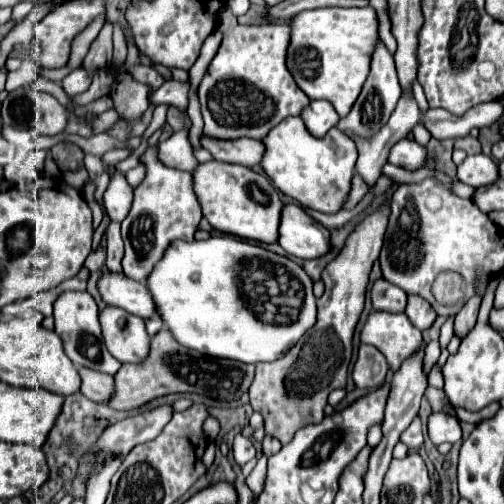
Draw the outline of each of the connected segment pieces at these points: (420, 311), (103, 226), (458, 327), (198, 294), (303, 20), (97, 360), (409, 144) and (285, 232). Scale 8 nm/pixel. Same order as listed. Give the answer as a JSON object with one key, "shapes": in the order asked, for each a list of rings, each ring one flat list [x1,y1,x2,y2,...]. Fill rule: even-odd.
{"shapes":[[[408,296,408,306,406,306,406,312,404,312,410,322,418,328,418,330,428,330,434,320,436,320,436,312,432,310,432,306,420,298,420,296]],[[101,200,101,202,99,202,99,205,101,207,101,210,103,212,103,220,101,222,101,224,99,225,98,228,95,229,94,233,93,233,93,238,92,238,92,251,95,251,97,249,97,247,99,246,99,243,110,223,110,218,107,214,107,211,105,209,104,206,104,202,103,200]],[[474,296,470,298,464,308,456,314,454,318,454,336,458,336,460,340,474,328,476,324,476,316,478,316,478,306,480,306,480,298]],[[212,236,208,240,174,240,164,258,156,264,146,280,146,286,156,302,162,322,170,328,174,338,192,350,214,358,238,360,244,364,274,362,282,358,314,324,316,324,316,296,312,292,310,276,290,258,278,256,258,244,244,242,234,236],[264,278,274,278,278,296,266,300]],[[372,6,366,8,316,8,316,10,304,10,296,14,290,22,292,38,288,46,288,70,294,76,296,84,306,92,310,100,328,100,334,104,336,112,340,116,346,116,348,110,354,106,366,78,368,78,368,66,372,58,372,50,376,50,378,36,378,16]],[[68,290,56,298,56,302,54,302,54,332,62,338,64,352,78,368,88,366,90,370,98,370,98,372,114,376,118,372,118,368,122,366,116,358,112,358,112,354,108,354,108,348,104,346,100,320,98,320,98,306,88,292]],[[404,138,400,140,392,150,390,150,390,158,388,162,394,164,394,166,400,166,400,168,406,168,406,170,418,170,418,168,424,168,426,162,428,162,428,150,426,146,410,140,410,138]],[[286,204,282,210,278,244,296,258,322,258,330,252,330,230,310,218,302,206]]]}

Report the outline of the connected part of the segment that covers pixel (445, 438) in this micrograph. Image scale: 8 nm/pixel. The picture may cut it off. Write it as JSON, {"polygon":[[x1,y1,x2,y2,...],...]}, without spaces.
{"polygon":[[432,412,430,418,428,418,428,436,436,446,442,444,442,442,454,444,456,440,462,438,458,418,448,416,444,412]]}

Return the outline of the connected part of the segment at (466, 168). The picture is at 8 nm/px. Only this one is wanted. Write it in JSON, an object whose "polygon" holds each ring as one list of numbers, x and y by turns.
{"polygon":[[476,154,468,156,460,166,458,166,458,178,470,186,490,186,500,178,500,168,498,164,486,156,486,154]]}

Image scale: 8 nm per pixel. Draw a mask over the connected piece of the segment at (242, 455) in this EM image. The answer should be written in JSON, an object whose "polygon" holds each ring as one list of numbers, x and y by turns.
{"polygon":[[238,434,238,436,234,438,232,452,234,452,234,460,236,460,236,464,238,464,240,468,242,468,248,460,252,460,252,458,256,456,256,450,254,450,252,440,246,438,246,436,242,436,242,434]]}

